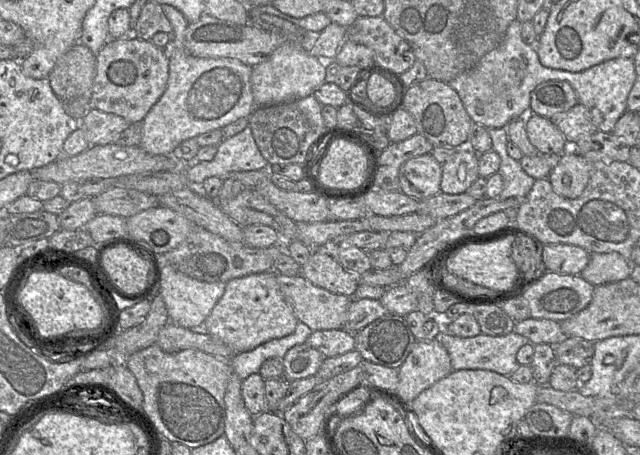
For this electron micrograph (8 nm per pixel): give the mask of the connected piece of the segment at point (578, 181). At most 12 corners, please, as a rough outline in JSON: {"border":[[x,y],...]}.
{"border":[[572,149],[555,161],[548,176],[553,191],[578,198],[591,164]]}

